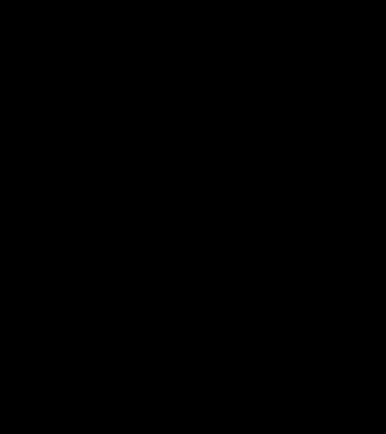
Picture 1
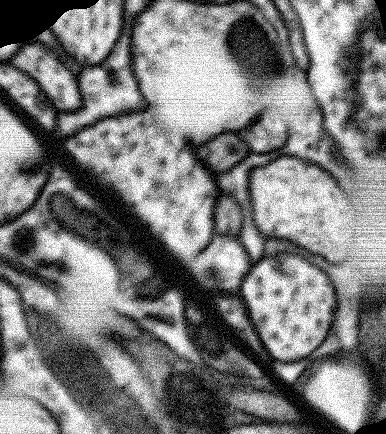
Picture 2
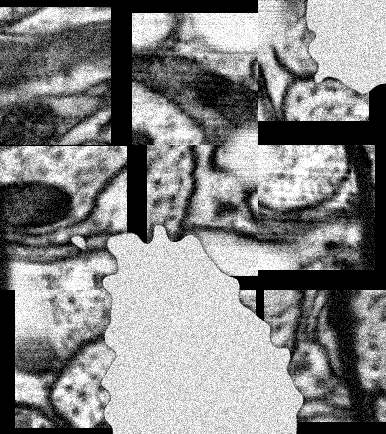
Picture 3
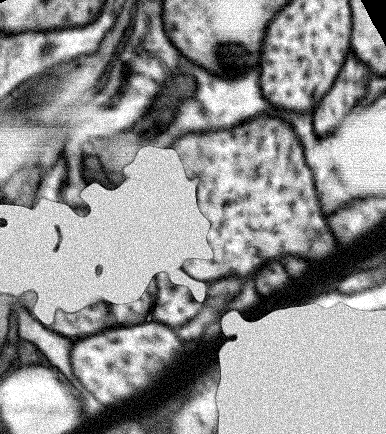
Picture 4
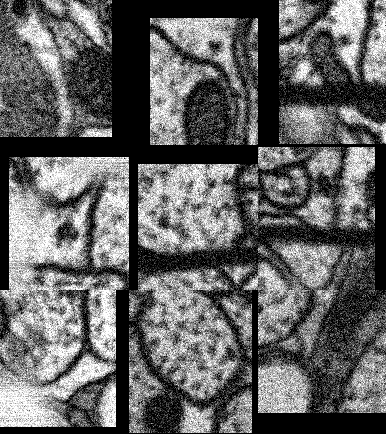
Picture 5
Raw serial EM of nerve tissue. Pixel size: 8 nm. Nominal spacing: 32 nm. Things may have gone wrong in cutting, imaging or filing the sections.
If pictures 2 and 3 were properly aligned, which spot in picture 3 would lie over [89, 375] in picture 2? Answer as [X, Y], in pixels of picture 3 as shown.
[105, 45]

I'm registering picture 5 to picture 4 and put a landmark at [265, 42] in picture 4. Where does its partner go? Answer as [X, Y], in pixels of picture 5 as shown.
[164, 376]

